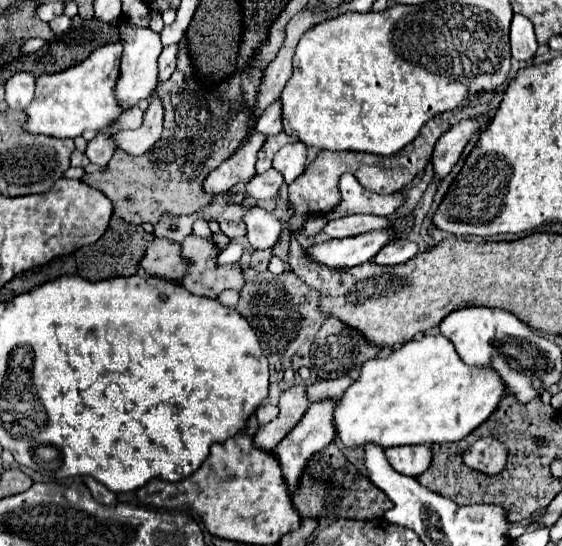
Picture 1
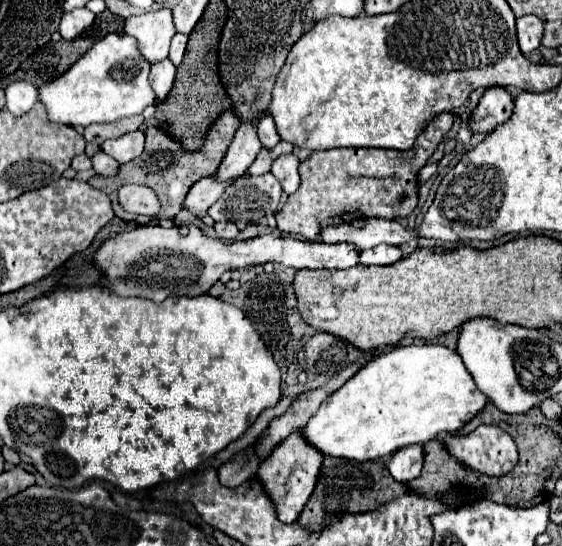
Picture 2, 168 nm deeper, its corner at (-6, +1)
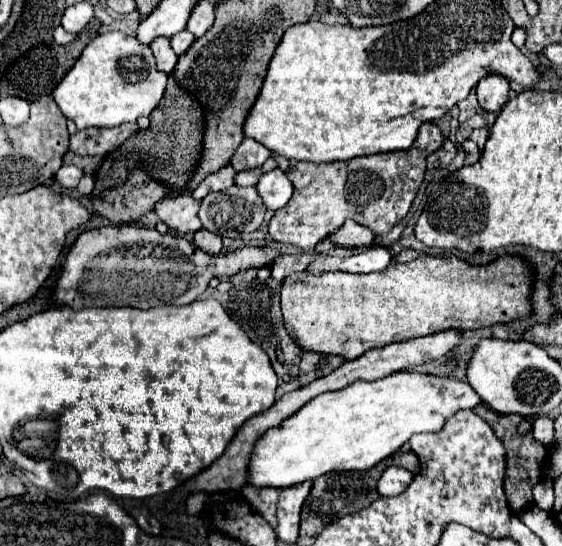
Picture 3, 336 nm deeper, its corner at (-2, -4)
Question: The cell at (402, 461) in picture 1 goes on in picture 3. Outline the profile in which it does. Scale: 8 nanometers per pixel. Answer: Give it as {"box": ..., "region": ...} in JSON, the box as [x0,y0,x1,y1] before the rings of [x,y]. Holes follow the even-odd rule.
{"box":[377,466,415,496],"region":[[[389,466],[383,476],[379,478],[379,484],[377,484],[377,490],[381,496],[395,496],[395,494],[401,494],[409,484],[411,484],[411,478],[415,478],[413,472],[409,472],[407,468],[401,468],[401,466]]]}

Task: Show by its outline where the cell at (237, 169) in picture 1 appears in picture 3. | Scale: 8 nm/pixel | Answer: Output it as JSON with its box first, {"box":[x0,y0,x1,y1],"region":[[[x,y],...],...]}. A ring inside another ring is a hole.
{"box":[155,194,203,234],"region":[[[191,194],[171,196],[155,204],[155,214],[177,234],[189,234],[203,228],[201,222],[197,220],[199,204],[201,200],[195,200]]]}

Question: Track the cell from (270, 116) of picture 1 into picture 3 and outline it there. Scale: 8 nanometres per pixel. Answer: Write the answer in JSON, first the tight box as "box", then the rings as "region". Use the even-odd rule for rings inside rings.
{"box":[231,138,269,172],"region":[[[245,138],[241,142],[241,146],[237,148],[237,152],[233,154],[231,158],[231,164],[237,172],[241,170],[251,170],[251,168],[257,168],[261,166],[267,158],[269,158],[269,148],[265,148],[263,144],[259,144],[257,140],[253,138]]]}

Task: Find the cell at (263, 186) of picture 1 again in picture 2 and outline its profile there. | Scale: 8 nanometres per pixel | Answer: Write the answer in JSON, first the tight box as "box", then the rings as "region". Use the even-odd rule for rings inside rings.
{"box":[209,173,281,223],"region":[[[271,173],[261,177],[241,175],[225,189],[209,215],[213,221],[259,223],[261,217],[277,213],[281,193],[279,181]]]}

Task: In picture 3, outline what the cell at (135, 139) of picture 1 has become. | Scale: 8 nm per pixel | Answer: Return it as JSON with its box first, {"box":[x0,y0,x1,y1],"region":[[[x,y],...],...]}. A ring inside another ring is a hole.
{"box":[151,38,177,74],"region":[[[159,38],[151,44],[151,50],[153,50],[153,56],[155,56],[155,62],[157,62],[157,68],[165,74],[171,74],[171,70],[175,68],[177,64],[177,56],[173,54],[171,46],[169,46],[169,40],[167,38]]]}

